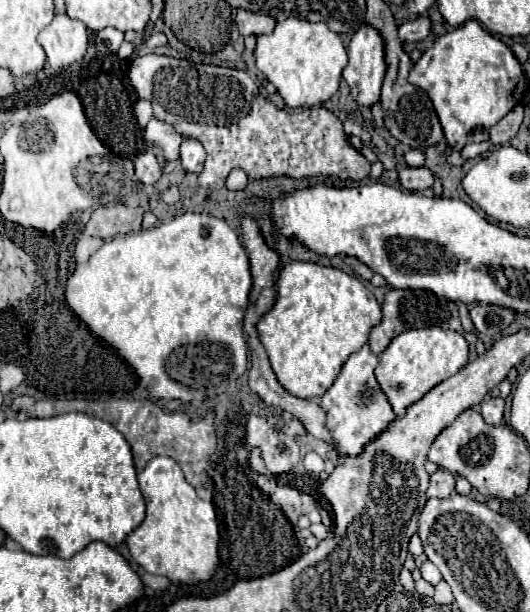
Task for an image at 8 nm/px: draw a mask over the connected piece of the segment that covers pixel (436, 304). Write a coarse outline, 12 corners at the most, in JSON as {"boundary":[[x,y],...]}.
{"boundary":[[391,289],[369,335],[375,355],[407,329],[463,333],[455,303]]}

